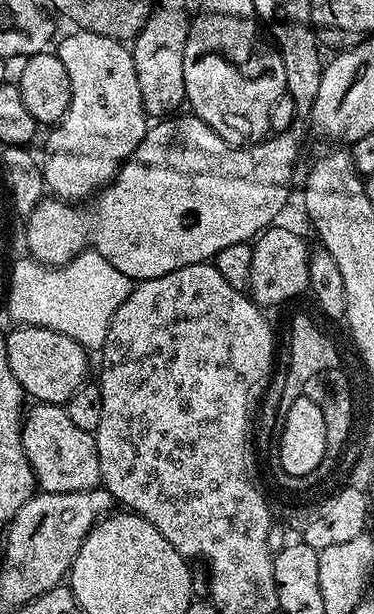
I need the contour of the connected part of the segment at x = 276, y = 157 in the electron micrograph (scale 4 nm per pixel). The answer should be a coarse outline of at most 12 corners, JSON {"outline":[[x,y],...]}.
{"outline":[[162,117],[88,204],[42,200],[28,257],[137,282],[252,243],[304,132],[228,146]]}

